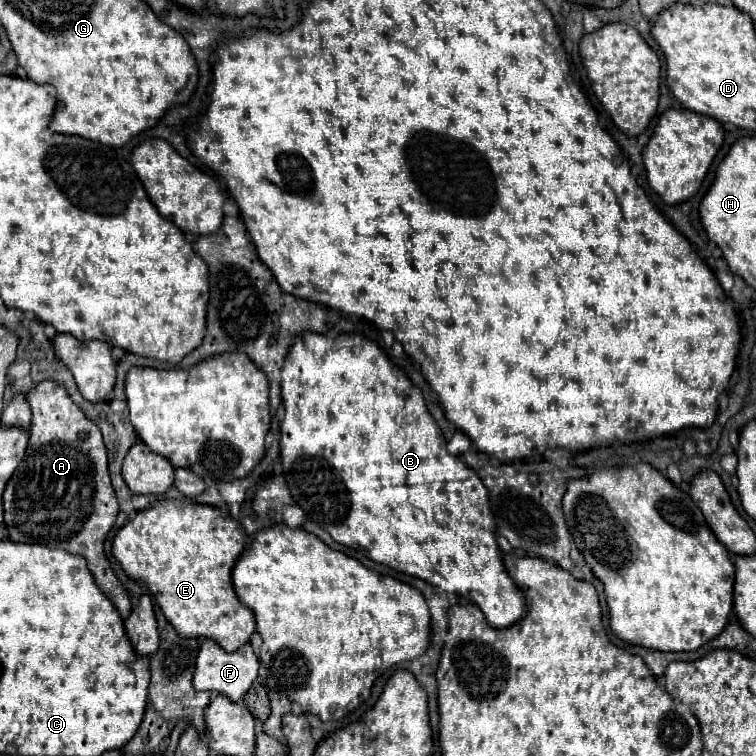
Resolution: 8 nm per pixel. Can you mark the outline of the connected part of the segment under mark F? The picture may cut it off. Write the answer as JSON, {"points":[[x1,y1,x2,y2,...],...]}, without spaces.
{"points":[[204,640,198,658,196,658,196,670,194,670,194,688,196,690,214,690,232,702,238,702,254,684,258,676,258,656,252,650,250,644,240,646,236,652,224,652,214,640]]}

